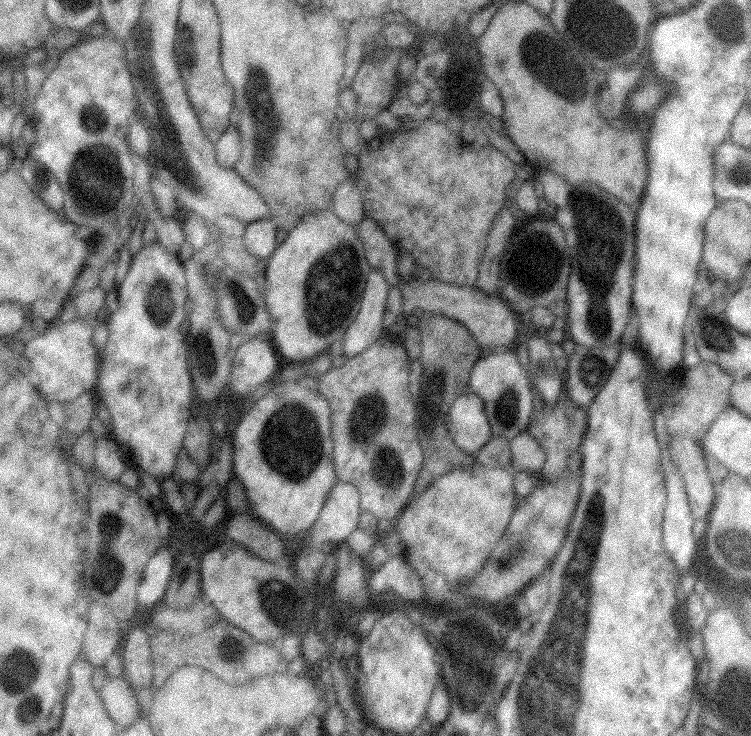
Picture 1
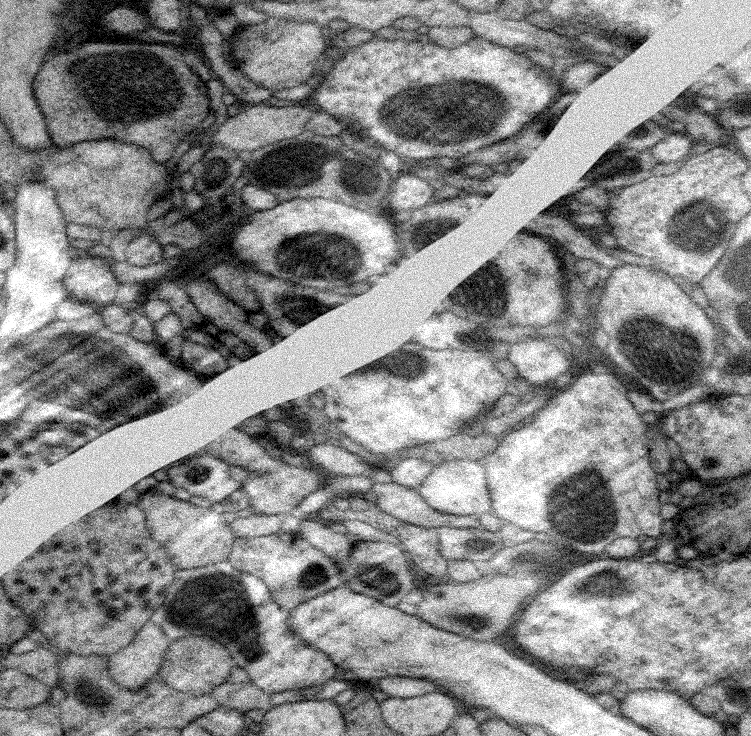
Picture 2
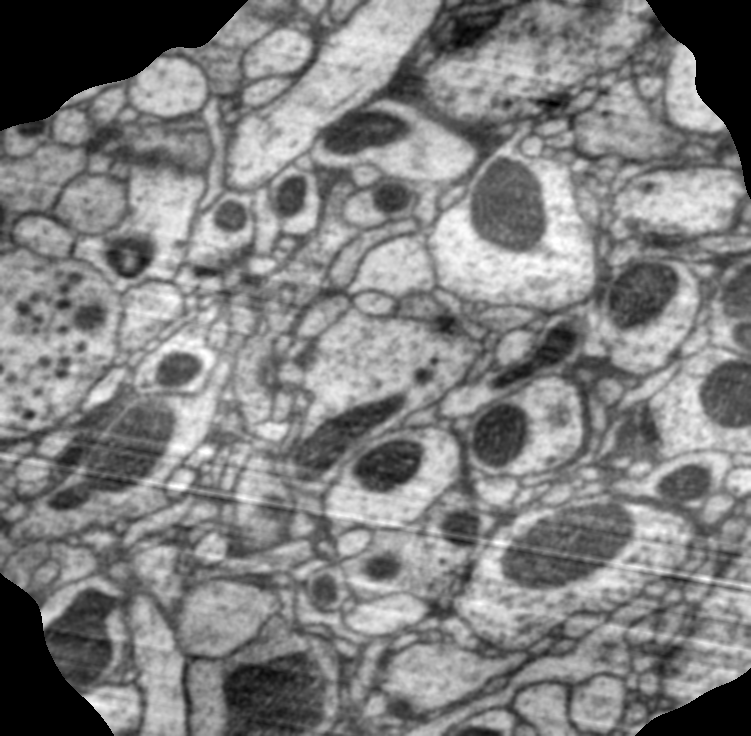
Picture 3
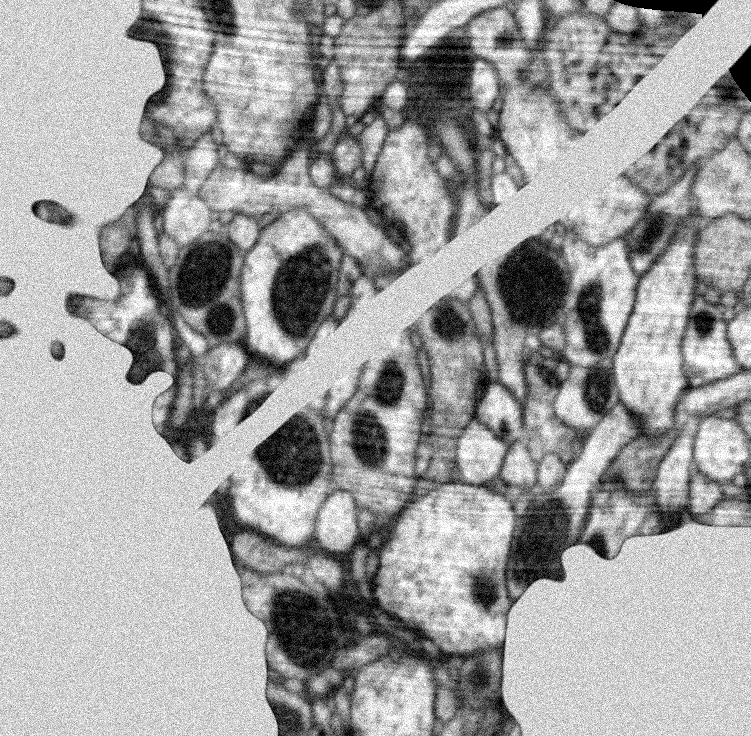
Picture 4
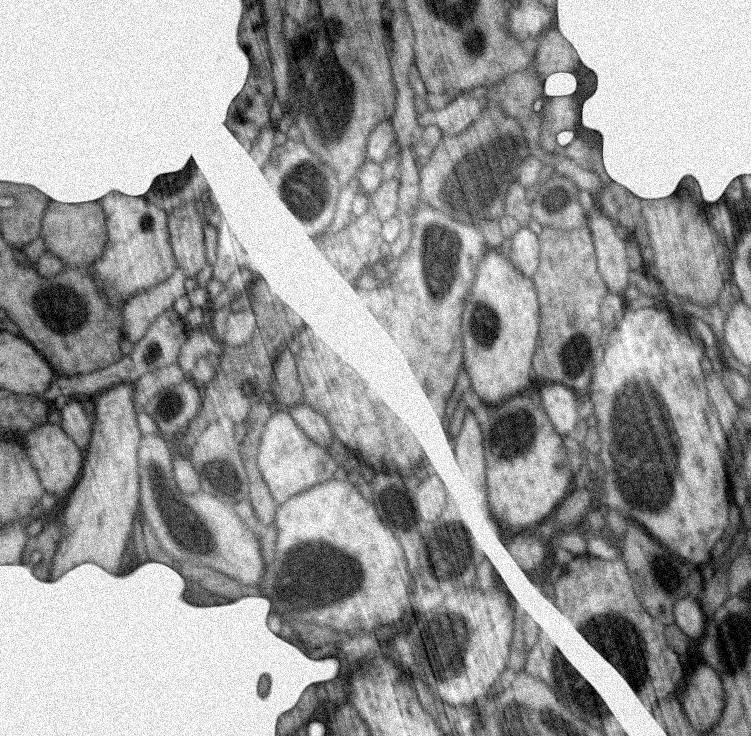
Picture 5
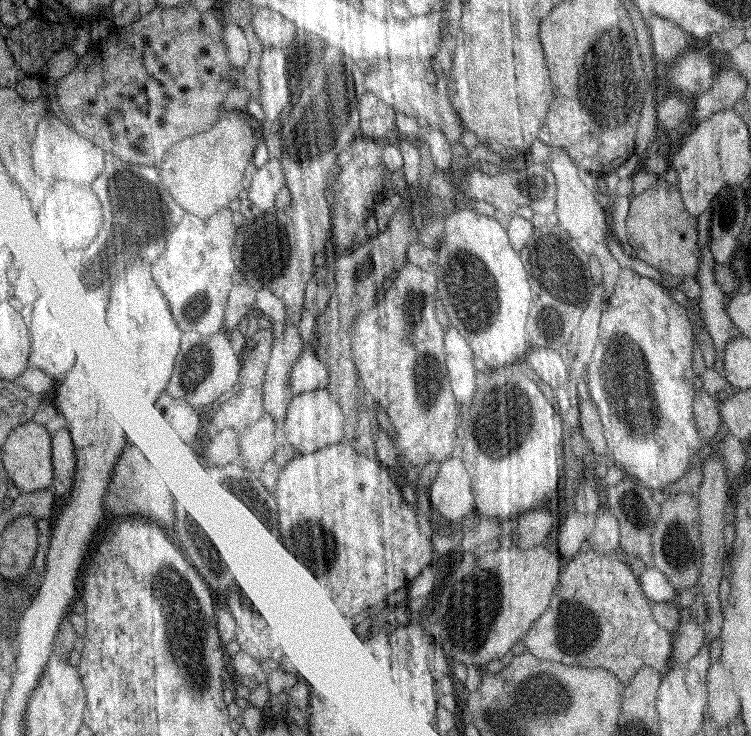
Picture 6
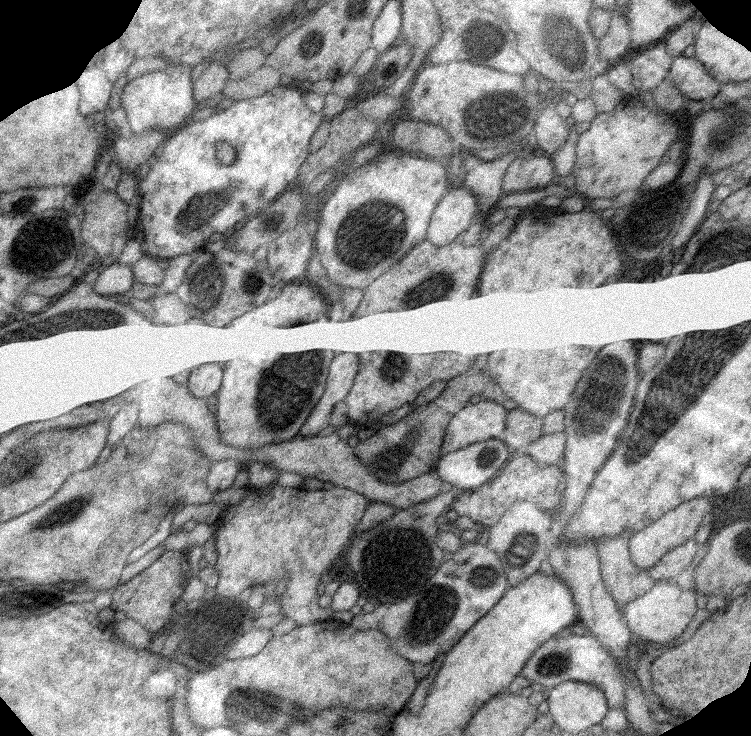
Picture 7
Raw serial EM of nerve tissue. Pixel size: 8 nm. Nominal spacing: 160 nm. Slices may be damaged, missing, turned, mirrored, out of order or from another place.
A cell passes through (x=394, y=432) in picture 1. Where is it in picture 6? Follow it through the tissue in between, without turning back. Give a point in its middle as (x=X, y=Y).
(x=400, y=348)

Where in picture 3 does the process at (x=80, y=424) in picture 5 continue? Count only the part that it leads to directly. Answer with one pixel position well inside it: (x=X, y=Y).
(x=259, y=93)

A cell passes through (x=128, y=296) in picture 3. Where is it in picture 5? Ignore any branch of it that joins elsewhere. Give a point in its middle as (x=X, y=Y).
(x=186, y=238)

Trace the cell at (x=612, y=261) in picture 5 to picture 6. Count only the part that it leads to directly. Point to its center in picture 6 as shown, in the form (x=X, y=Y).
(x=580, y=215)

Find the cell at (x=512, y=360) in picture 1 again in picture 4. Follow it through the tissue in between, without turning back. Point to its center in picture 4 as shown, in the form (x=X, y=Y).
(x=498, y=410)

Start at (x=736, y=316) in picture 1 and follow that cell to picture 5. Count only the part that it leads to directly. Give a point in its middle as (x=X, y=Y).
(x=14, y=365)

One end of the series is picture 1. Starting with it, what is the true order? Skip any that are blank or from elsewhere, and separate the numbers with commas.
1, 7, 4, 6, 2, 3, 5

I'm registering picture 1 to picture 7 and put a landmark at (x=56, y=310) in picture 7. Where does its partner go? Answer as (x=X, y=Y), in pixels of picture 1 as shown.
(x=148, y=149)

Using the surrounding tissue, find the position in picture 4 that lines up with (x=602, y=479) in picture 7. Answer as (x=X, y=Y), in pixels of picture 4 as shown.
(x=600, y=489)

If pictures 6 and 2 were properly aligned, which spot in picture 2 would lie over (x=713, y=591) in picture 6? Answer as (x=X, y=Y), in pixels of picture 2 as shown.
(x=674, y=112)

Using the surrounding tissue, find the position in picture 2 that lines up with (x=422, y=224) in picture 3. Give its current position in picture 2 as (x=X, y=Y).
(x=500, y=514)

